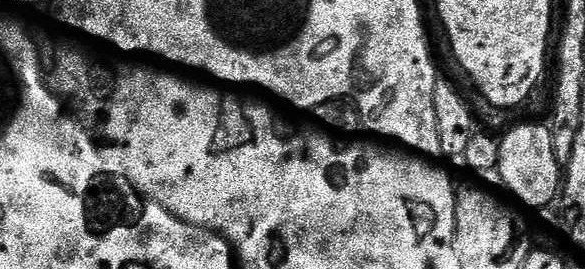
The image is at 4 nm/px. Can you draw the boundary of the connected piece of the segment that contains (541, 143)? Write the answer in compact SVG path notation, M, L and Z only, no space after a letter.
M548 123L517 124L510 130L509 136L502 135L500 141L495 172L501 175L506 190L530 210L550 207L563 188L563 166L555 154L552 127Z

